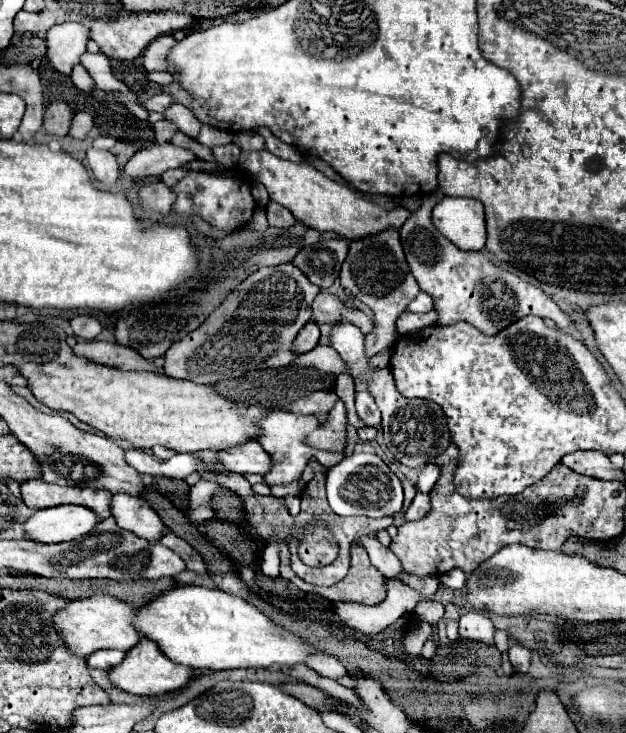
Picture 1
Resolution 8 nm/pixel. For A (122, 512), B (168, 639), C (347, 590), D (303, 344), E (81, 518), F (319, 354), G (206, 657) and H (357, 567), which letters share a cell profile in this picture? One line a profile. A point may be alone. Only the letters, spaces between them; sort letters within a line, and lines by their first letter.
A
B G
C H
D
E
F

